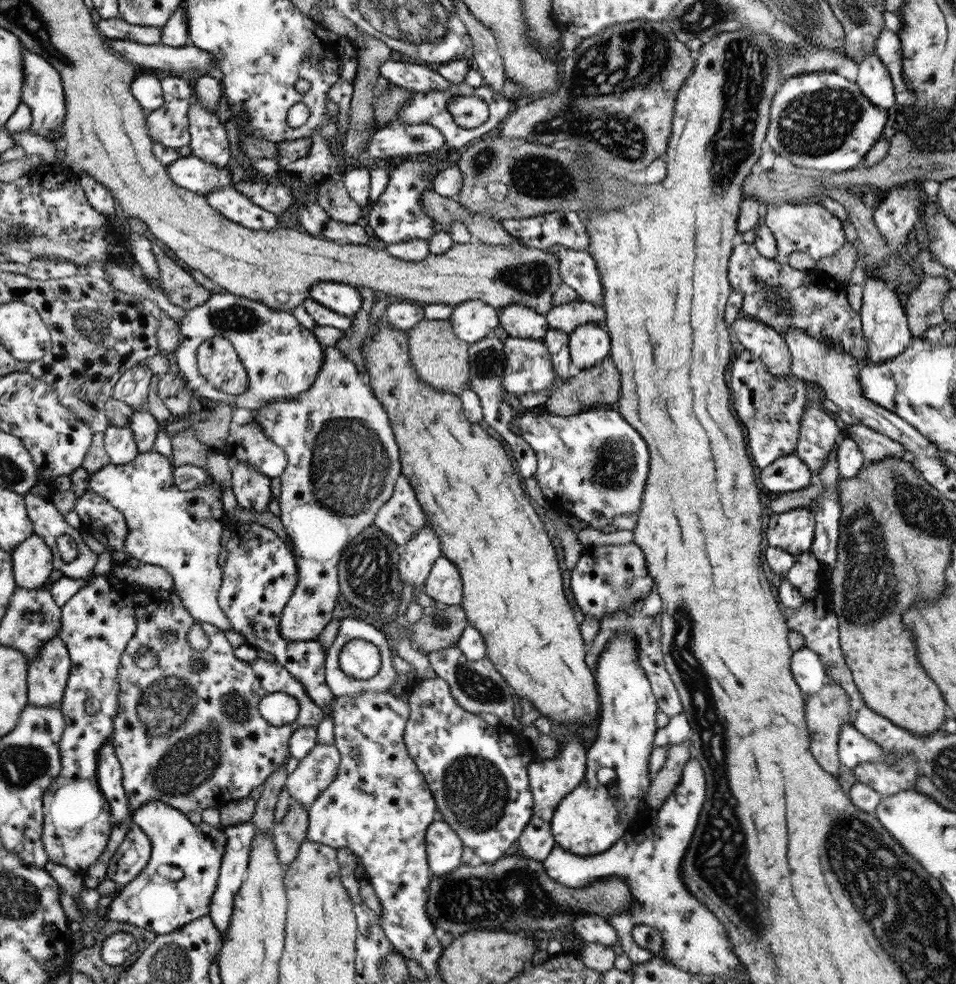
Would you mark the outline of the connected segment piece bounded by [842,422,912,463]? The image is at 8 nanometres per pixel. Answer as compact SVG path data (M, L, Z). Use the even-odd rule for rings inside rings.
M855 422L852 426L842 427L843 433L850 433L849 437L859 446L866 462L876 462L876 460L884 460L884 458L912 461L910 452L904 449L904 446L876 432L876 430L864 426L864 424Z

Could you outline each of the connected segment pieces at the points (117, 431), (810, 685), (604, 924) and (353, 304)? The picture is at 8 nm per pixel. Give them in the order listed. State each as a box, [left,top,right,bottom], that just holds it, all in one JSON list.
[[104,426,138,465],[790,646,832,695],[572,913,618,947],[310,281,363,317]]

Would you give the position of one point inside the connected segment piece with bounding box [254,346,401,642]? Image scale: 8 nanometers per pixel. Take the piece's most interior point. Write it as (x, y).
(343, 461)

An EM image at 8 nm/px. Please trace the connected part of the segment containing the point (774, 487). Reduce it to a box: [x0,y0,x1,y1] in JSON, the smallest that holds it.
[760,454,815,496]

